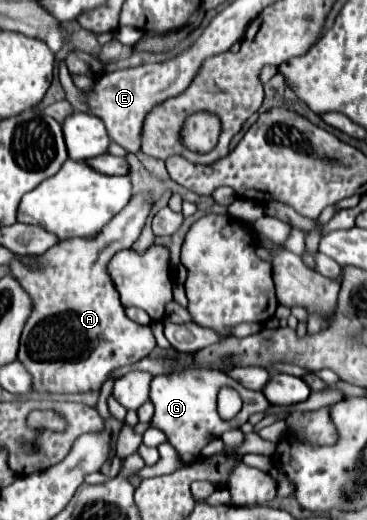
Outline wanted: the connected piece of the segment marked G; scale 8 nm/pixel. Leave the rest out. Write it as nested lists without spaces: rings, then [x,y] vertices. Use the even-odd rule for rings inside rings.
[[[185,370],[179,374],[161,374],[151,380],[151,402],[155,404],[155,416],[153,426],[163,430],[169,438],[169,444],[177,450],[183,464],[193,462],[199,458],[199,450],[211,440],[221,436],[225,430],[239,428],[247,422],[247,418],[255,412],[267,410],[271,404],[269,400],[255,390],[247,390],[239,382],[235,382],[231,376],[217,372],[217,370]],[[221,386],[231,386],[239,392],[243,400],[241,412],[231,420],[221,420],[217,414],[217,392]]]

